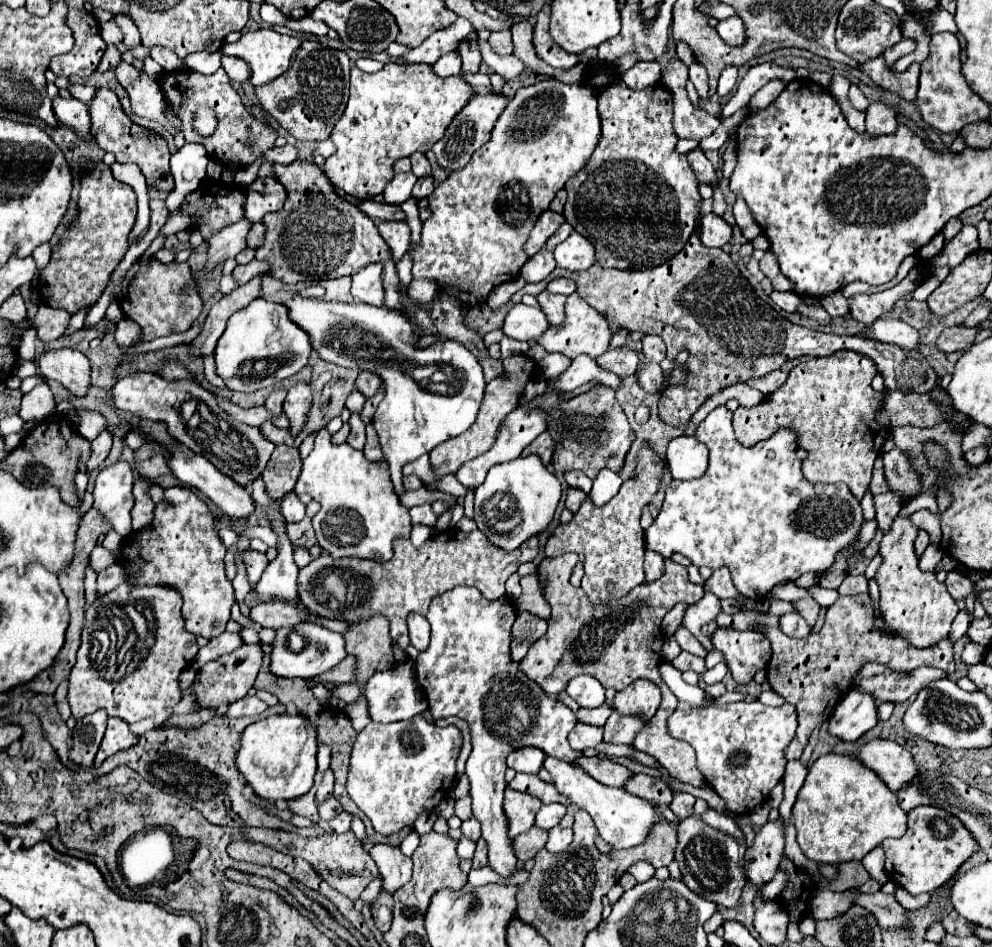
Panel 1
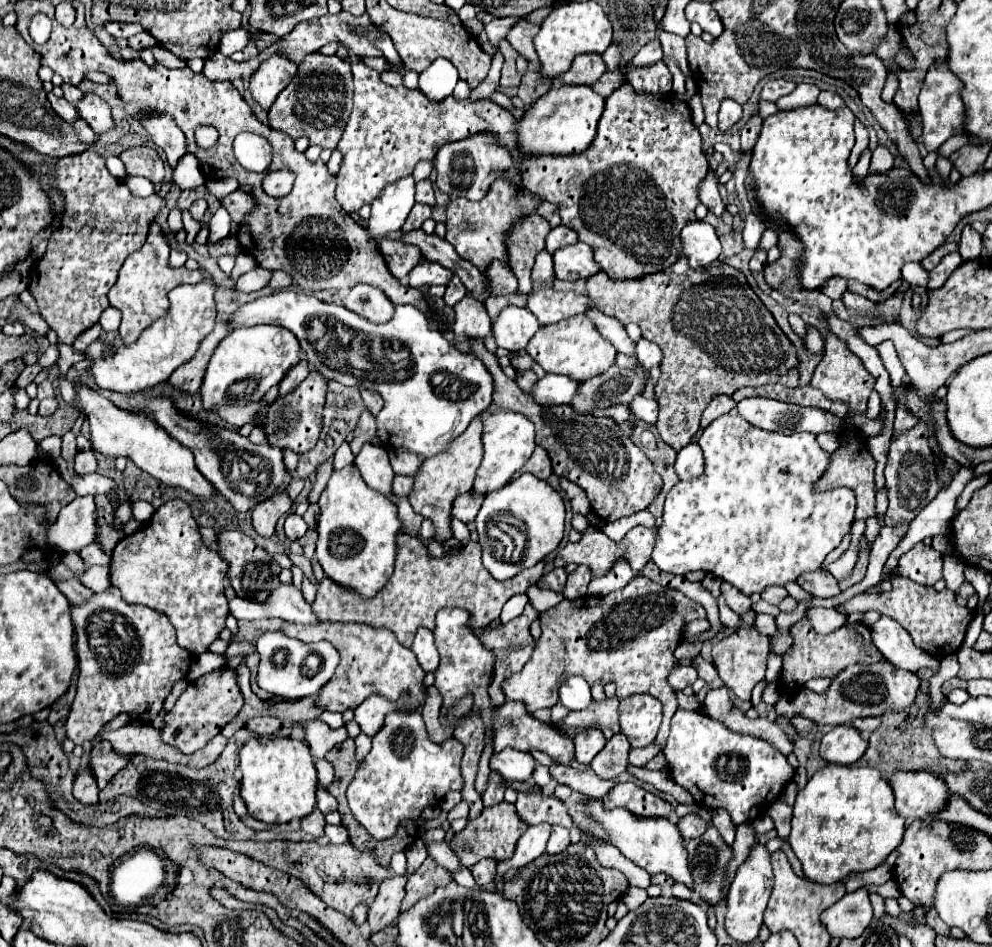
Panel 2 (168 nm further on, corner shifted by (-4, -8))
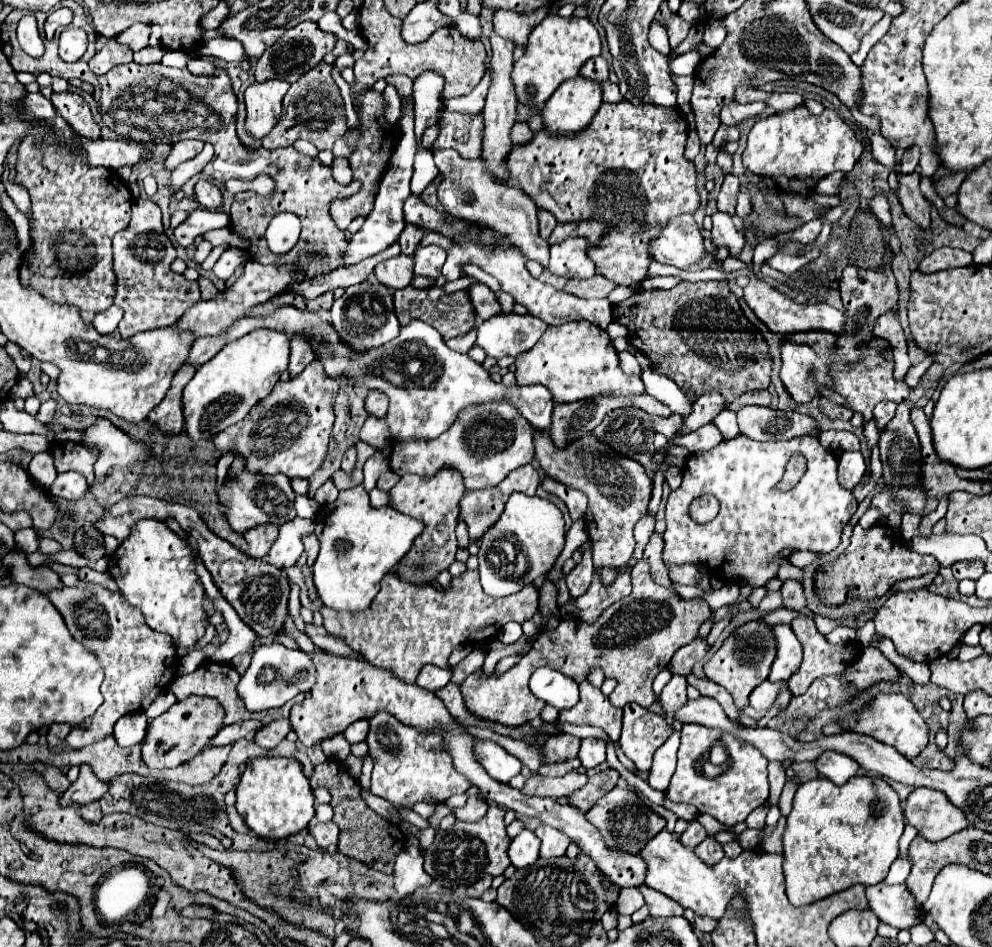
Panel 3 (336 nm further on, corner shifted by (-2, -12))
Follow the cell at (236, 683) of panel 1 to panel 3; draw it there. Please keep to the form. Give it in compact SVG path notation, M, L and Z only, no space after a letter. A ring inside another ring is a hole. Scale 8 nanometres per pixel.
M191 695L169 707L167 713L153 719L147 727L147 735L141 743L141 759L149 769L171 769L179 767L191 757L195 757L221 729L223 707L215 699Z

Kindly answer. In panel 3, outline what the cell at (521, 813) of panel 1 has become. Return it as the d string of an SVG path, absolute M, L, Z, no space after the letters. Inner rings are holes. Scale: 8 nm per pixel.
M491 805L487 809L487 815L479 821L455 821L455 825L451 825L449 829L437 829L433 843L423 851L425 857L425 865L423 869L431 875L431 879L447 889L447 891L455 891L457 887L469 887L473 885L473 881L491 875L503 875L503 871L511 865L509 857L507 857L507 845L511 843L511 839L505 833L505 809Z

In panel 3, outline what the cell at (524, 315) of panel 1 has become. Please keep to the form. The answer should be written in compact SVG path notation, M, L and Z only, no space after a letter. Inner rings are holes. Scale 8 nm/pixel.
M495 315L477 327L477 341L487 357L501 359L529 351L547 331L547 323L533 315Z

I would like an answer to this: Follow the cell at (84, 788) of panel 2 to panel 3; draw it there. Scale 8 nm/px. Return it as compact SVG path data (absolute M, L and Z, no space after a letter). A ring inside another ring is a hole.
M89 803L85 807L77 807L79 815L87 821L87 823L99 823L103 819L103 813L101 813L101 807L99 803Z

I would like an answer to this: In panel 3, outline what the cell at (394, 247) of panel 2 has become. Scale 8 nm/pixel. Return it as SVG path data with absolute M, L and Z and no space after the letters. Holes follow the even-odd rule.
M397 255L375 267L375 277L389 289L403 289L413 279L413 259Z

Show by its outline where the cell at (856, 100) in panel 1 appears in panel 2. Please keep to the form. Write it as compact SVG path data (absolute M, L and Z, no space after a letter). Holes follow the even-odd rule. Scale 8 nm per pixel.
M855 119L855 137L857 137L857 141L855 141L855 147L853 147L851 157L849 157L849 165L851 165L851 167L857 163L861 151L863 151L863 149L867 147L867 143L869 143L869 129L867 129L859 119Z

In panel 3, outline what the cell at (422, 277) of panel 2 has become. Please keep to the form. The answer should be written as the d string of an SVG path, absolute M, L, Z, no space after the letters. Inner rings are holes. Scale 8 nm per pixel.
M427 245L419 247L415 253L415 273L425 275L425 277L439 277L441 267L445 263L445 251L437 245Z

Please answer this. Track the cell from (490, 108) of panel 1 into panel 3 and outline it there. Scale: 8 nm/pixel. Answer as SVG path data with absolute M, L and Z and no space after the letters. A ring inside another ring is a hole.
M437 149L433 151L435 163L443 175L443 181L439 185L439 201L445 207L445 213L453 219L469 221L475 219L483 225L489 225L493 231L509 239L527 259L533 259L541 263L547 269L549 263L549 243L539 237L537 231L537 205L531 201L527 193L515 187L499 185L491 181L491 177L485 173L483 165L475 165L475 161L461 159L455 149Z

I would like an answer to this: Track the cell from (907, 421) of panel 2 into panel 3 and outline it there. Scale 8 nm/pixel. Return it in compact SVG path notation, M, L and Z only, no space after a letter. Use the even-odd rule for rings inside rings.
M885 313L875 323L875 337L887 339L893 347L893 361L895 361L895 379L903 381L907 369L911 367L911 361L907 357L907 339L903 335L900 320L895 313Z

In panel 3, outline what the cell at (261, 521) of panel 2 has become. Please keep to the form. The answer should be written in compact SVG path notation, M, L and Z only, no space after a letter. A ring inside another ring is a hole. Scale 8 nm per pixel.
M261 525L261 527L255 527L255 529L247 531L243 537L247 541L247 551L245 551L247 557L263 559L277 539L277 527Z

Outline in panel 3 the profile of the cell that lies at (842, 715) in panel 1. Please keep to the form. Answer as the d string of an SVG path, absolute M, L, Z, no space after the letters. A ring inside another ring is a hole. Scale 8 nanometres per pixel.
M827 751L823 753L817 761L815 761L815 767L819 771L821 777L829 779L829 781L835 781L837 785L843 785L847 779L855 777L859 765L847 757L847 755L839 755L835 751Z

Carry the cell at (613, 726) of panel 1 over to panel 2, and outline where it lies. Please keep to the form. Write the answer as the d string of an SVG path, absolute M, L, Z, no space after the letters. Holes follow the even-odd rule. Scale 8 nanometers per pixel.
M615 733L607 745L595 755L591 761L593 771L603 779L615 779L619 773L627 769L627 755L629 755L629 741L623 733Z

